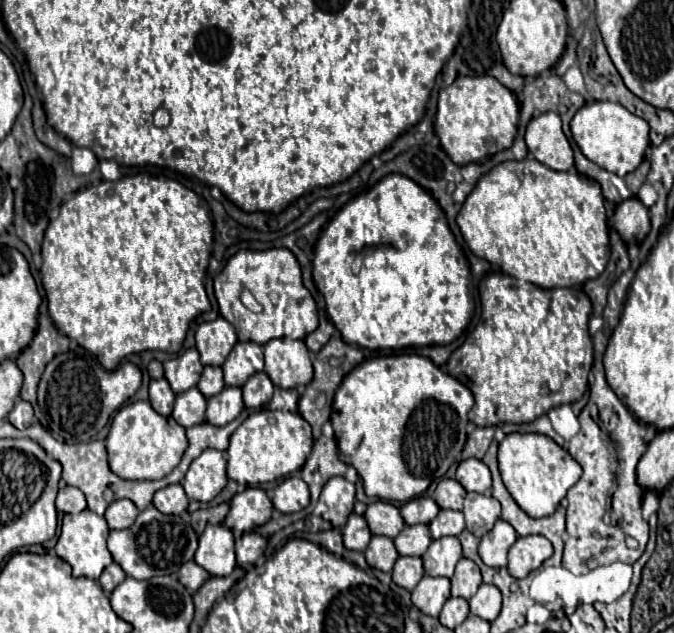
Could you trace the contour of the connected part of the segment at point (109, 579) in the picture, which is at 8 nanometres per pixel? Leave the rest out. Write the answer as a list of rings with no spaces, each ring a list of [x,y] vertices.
[[[111,563],[109,567],[105,567],[103,573],[101,573],[101,577],[99,577],[99,583],[101,583],[105,595],[111,595],[111,591],[113,591],[125,577],[127,577],[125,571],[123,571],[117,563]]]

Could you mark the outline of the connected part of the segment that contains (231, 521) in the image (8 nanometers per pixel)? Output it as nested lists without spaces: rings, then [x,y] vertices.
[[[247,487],[243,493],[237,493],[229,505],[231,509],[223,525],[241,533],[255,531],[257,527],[265,525],[273,513],[271,499],[259,487]]]

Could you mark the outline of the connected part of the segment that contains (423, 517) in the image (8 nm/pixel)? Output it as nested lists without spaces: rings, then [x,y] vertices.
[[[415,497],[401,507],[401,515],[407,525],[417,525],[417,523],[427,525],[437,517],[437,513],[439,513],[439,507],[429,497]]]

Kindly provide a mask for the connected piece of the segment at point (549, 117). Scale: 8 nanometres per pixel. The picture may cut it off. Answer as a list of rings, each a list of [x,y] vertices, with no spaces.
[[[541,113],[531,119],[525,133],[529,153],[549,169],[569,171],[573,169],[573,149],[561,131],[561,119],[555,113]]]

